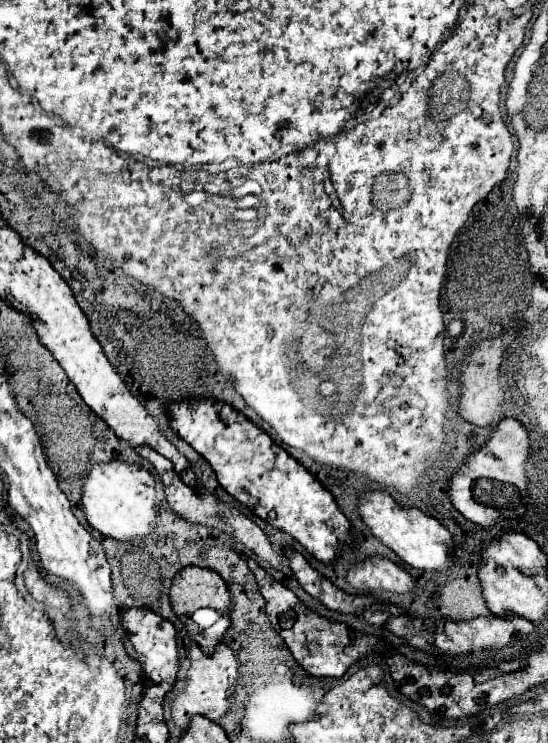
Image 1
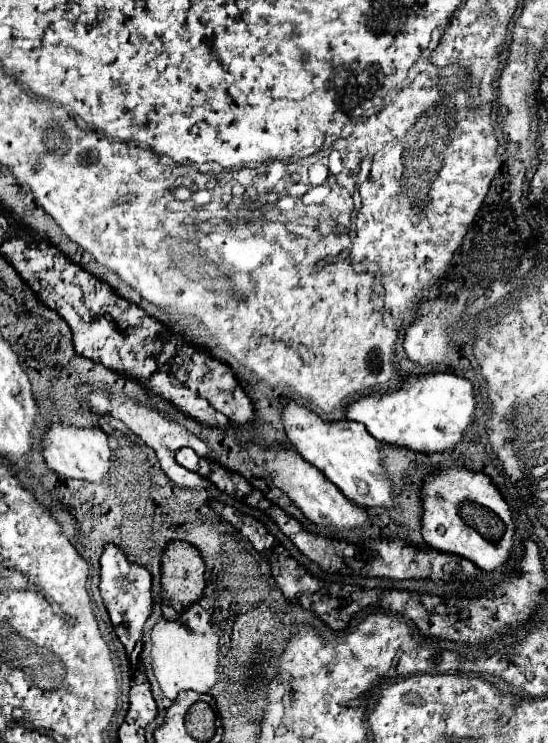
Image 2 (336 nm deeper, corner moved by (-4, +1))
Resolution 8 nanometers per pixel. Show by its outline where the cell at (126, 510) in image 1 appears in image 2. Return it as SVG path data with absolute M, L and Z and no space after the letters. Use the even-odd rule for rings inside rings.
M51 423L43 429L41 435L43 459L47 467L69 479L85 479L85 481L103 481L111 467L111 449L107 443L107 435L97 427L77 427Z

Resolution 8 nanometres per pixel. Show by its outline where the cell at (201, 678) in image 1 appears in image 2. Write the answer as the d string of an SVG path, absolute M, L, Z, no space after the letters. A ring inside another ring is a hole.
M199 603L189 605L177 621L161 619L159 623L155 623L151 629L151 639L153 639L151 665L165 697L173 701L179 695L179 691L185 689L209 693L209 689L217 683L219 639L213 631L209 615L201 609Z

